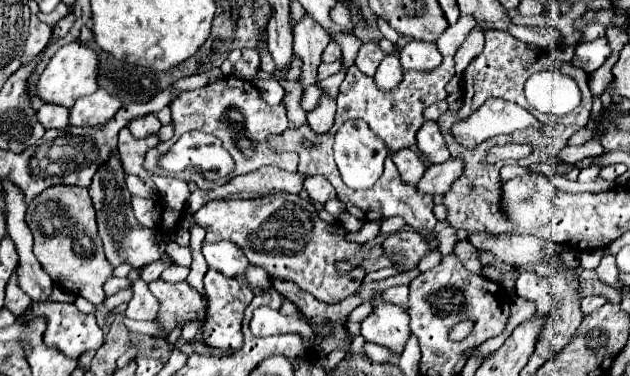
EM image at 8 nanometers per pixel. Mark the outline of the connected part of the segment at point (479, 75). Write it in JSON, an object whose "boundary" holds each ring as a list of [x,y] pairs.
{"boundary":[[[486,31],[486,43],[484,43],[484,51],[466,67],[464,71],[464,101],[462,107],[458,111],[446,111],[442,113],[442,117],[438,117],[438,127],[442,131],[442,135],[448,139],[450,137],[450,125],[456,119],[464,119],[466,115],[470,115],[472,111],[476,111],[486,99],[490,97],[502,97],[502,99],[510,99],[514,103],[524,101],[524,83],[526,79],[534,73],[534,65],[540,59],[542,49],[536,45],[526,45],[518,39],[514,39],[510,33],[506,31]]]}

